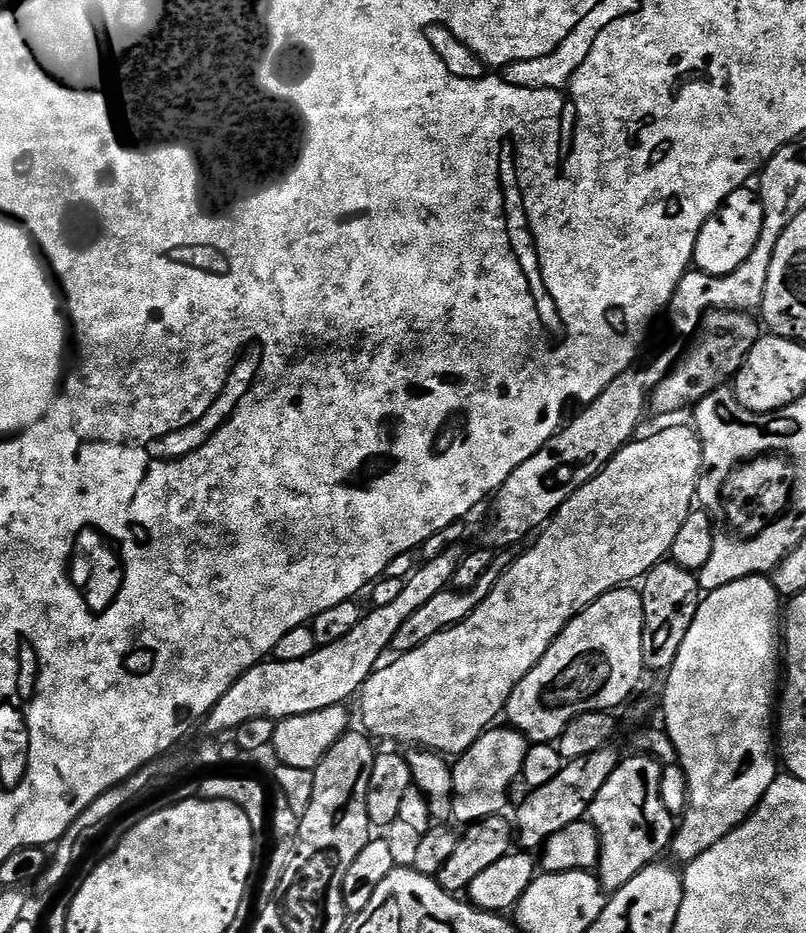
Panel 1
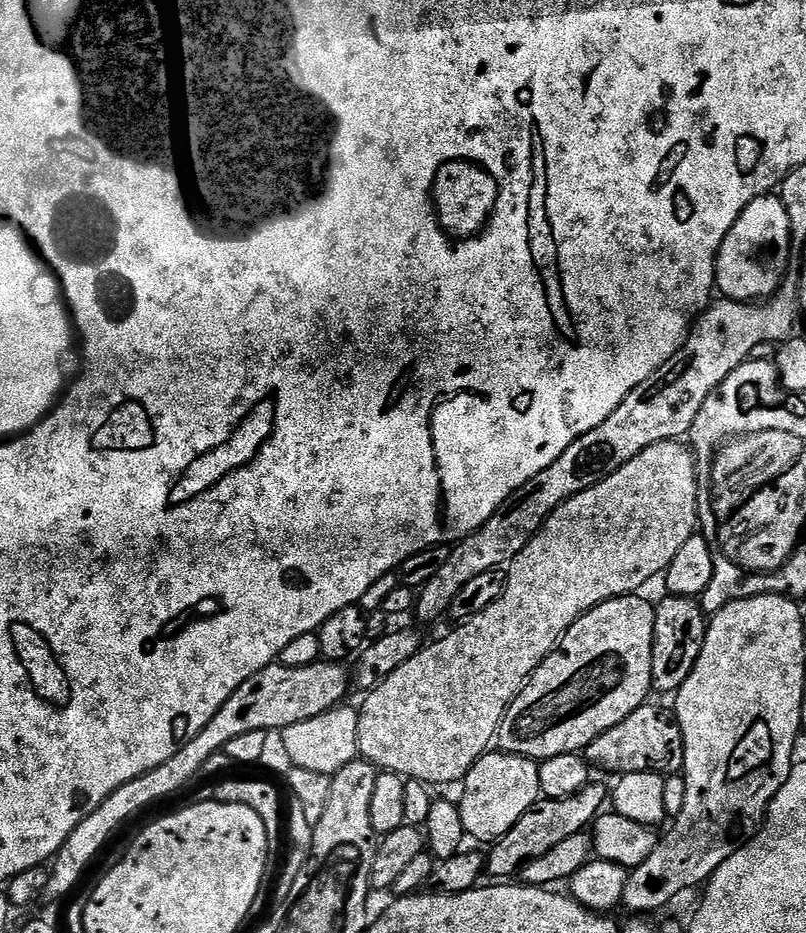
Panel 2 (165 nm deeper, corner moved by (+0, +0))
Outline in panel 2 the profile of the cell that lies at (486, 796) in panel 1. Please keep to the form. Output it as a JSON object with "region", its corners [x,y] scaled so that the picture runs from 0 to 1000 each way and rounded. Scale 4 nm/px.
{"region":[[[607,804],[597,810],[593,817],[582,825],[573,837],[576,854],[568,857],[571,876],[577,893],[591,900],[619,902],[671,856],[670,820],[664,815],[651,810],[639,810],[632,806]]]}

